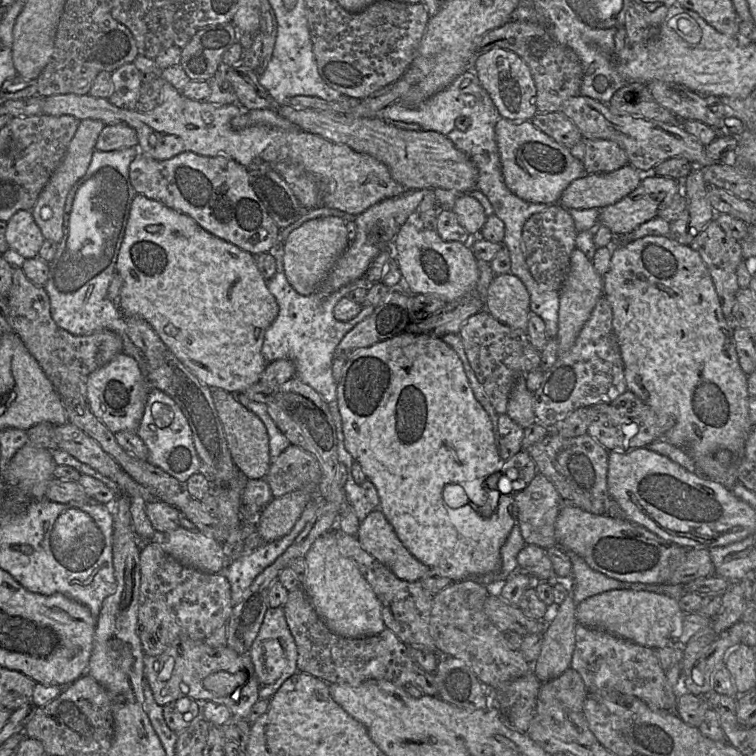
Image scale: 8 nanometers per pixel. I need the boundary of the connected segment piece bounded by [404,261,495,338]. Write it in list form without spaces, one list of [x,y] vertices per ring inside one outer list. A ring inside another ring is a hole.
[[[478,261],[479,278],[475,288],[450,302],[418,322],[410,322],[404,331],[413,334],[431,334],[439,338],[449,333],[459,335],[463,323],[471,316],[486,308],[486,295],[494,279],[494,272],[486,261]]]

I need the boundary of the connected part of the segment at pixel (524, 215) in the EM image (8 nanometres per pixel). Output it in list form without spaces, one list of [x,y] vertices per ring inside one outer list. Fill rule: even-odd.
[[[474,69],[462,73],[448,87],[427,98],[422,103],[418,105],[405,105],[401,101],[396,101],[380,110],[377,113],[376,118],[391,119],[407,123],[417,123],[423,126],[424,130],[433,130],[443,135],[447,135],[456,148],[464,152],[470,158],[478,170],[476,189],[481,191],[488,198],[493,207],[494,214],[504,222],[505,235],[502,243],[507,246],[510,252],[510,273],[517,276],[525,284],[530,296],[530,312],[533,312],[542,318],[546,326],[548,339],[556,338],[558,331],[560,294],[555,290],[545,290],[539,285],[539,283],[531,275],[521,249],[522,230],[524,224],[532,215],[546,211],[550,204],[525,201],[513,194],[506,186],[502,174],[500,154],[495,136],[495,125],[501,118],[501,115],[488,92],[482,87]],[[460,116],[468,117],[470,119],[470,126],[464,131],[457,129],[455,126],[455,121]]]

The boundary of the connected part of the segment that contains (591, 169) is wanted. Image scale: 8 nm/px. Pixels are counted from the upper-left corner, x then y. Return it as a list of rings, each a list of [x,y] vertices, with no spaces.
[[[588,139],[585,146],[583,164],[587,174],[609,173],[630,165],[625,150],[612,140]]]

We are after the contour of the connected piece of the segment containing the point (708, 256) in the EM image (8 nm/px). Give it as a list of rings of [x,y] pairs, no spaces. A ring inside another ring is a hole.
[[[712,220],[698,237],[689,245],[697,251],[706,264],[713,279],[717,295],[720,299],[723,314],[733,329],[738,324],[733,313],[736,293],[740,289],[737,281],[737,267],[744,260],[742,248],[738,241],[728,236],[716,220]]]

